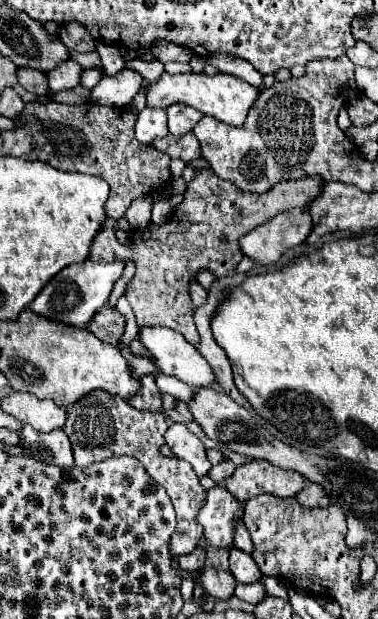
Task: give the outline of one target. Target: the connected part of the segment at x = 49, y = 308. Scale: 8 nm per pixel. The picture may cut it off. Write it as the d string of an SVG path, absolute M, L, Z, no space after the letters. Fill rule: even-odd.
M86 260L82 264L72 264L64 270L60 270L60 274L56 274L56 278L52 278L48 282L48 286L44 286L44 290L36 296L36 300L30 304L30 308L36 314L42 314L50 320L86 328L88 322L94 318L94 314L108 302L114 284L122 278L124 266L126 264L120 260L114 260L114 262Z

